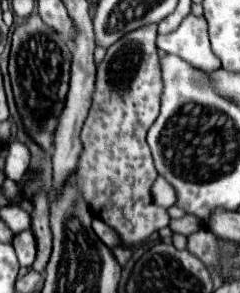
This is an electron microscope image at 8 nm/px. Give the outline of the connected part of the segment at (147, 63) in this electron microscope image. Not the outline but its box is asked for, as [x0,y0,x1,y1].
[75,25,169,247]

